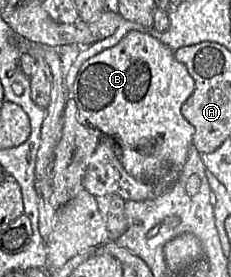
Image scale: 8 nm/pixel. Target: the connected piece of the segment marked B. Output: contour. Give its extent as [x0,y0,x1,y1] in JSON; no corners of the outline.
[67,30,195,185]

